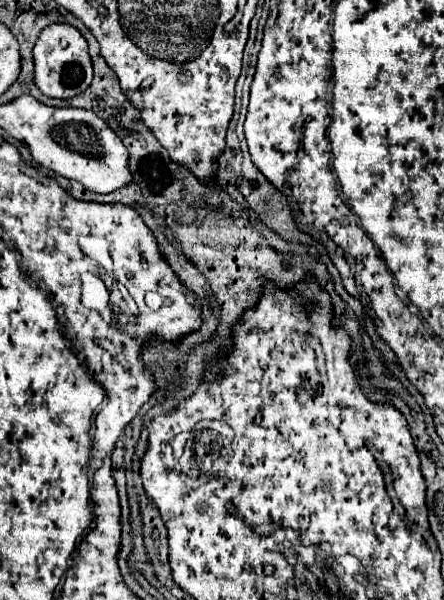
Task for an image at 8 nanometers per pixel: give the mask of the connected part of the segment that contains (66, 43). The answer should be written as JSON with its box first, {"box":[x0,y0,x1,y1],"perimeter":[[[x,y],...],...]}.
{"box":[32,23,94,99],"perimeter":[[[68,23],[48,25],[40,33],[32,53],[34,53],[34,67],[36,67],[34,81],[44,95],[56,99],[70,99],[84,93],[90,87],[94,73],[92,73],[92,59],[88,55],[88,41],[76,27]]]}

